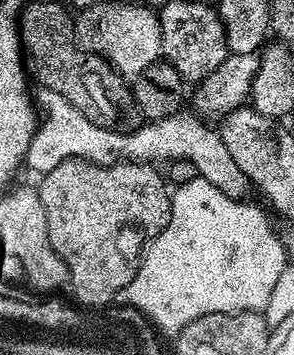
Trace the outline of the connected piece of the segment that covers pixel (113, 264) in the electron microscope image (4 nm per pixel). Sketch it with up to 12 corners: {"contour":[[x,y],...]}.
{"contour":[[68,159],[40,176],[78,304],[137,276],[171,217],[147,163]]}

